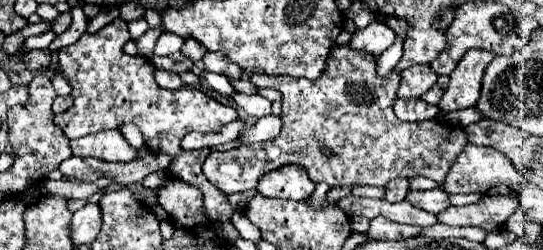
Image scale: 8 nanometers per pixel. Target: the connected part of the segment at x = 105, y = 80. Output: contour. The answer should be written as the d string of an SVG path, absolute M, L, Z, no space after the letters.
M117 18L97 34L83 34L75 44L59 50L59 70L65 72L73 86L73 106L63 114L55 114L55 124L65 130L67 138L81 138L109 128L121 128L121 124L139 126L145 148L153 154L171 156L171 164L165 170L167 176L187 182L203 192L203 212L213 222L225 222L233 216L233 206L227 194L215 188L201 172L211 148L187 152L181 148L181 138L193 130L219 132L225 124L237 120L237 110L219 104L203 94L199 88L181 86L179 90L163 90L153 78L153 64L143 56L129 56L123 52L123 44L129 42L127 22Z

